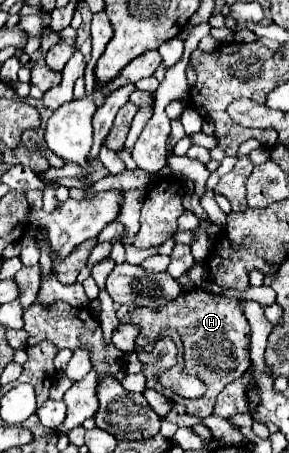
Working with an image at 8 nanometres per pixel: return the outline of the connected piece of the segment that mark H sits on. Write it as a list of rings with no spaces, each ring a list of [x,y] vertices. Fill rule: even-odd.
[[[200,287],[192,291],[184,291],[180,297],[172,301],[172,305],[166,305],[166,309],[161,311],[150,311],[147,307],[135,308],[128,313],[130,323],[140,327],[140,335],[136,339],[136,355],[142,363],[146,363],[146,351],[140,345],[146,345],[146,337],[158,337],[164,329],[176,329],[182,337],[184,343],[184,373],[194,375],[206,383],[206,393],[200,399],[184,399],[168,389],[164,389],[158,381],[154,381],[152,375],[148,375],[148,387],[156,389],[158,393],[166,395],[174,403],[182,403],[186,408],[186,413],[200,417],[208,417],[212,413],[216,395],[232,381],[242,377],[246,369],[250,367],[250,323],[246,321],[242,309],[238,307],[236,299],[228,299],[222,295],[208,293]]]

